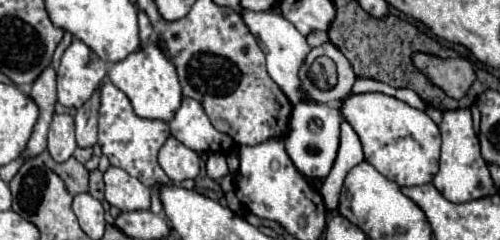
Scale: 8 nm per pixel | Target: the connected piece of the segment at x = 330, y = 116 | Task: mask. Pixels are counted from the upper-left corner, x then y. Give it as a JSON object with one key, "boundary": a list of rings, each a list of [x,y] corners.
{"boundary":[[[300,102],[294,106],[290,116],[290,134],[284,138],[286,152],[292,158],[294,166],[300,170],[302,176],[314,180],[314,178],[326,178],[328,172],[334,166],[338,144],[340,144],[340,122],[342,116],[336,108],[326,104],[314,104],[314,102]]]}

